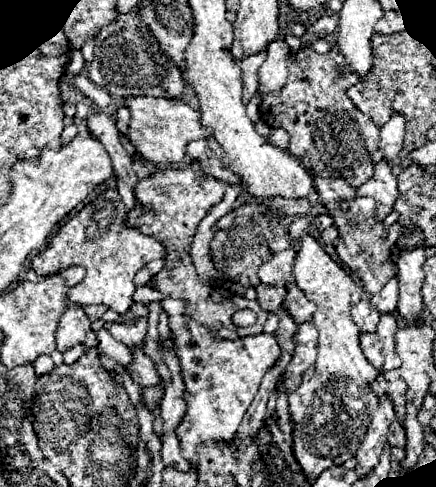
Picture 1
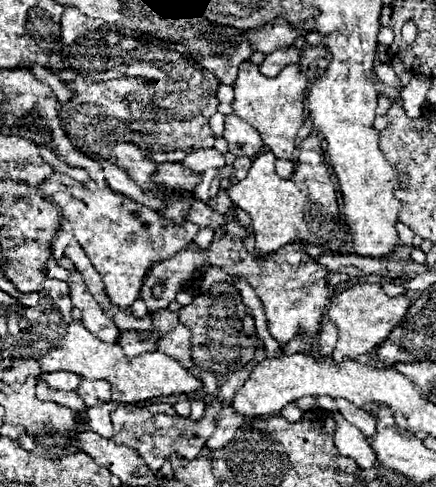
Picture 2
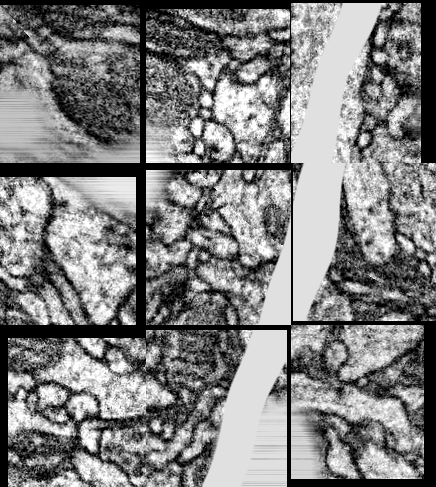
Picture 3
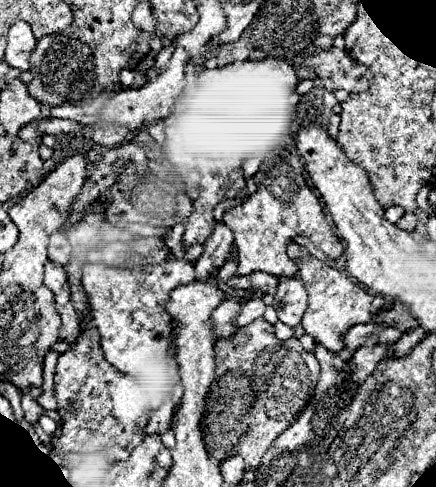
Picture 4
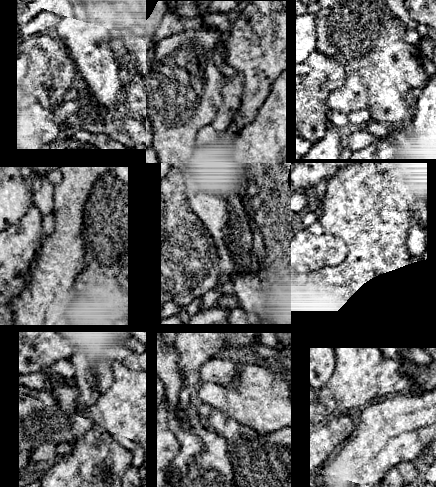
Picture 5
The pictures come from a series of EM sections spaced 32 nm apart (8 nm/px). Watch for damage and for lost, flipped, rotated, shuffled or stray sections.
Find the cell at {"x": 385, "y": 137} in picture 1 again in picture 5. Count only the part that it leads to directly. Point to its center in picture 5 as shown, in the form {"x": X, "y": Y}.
{"x": 301, "y": 37}

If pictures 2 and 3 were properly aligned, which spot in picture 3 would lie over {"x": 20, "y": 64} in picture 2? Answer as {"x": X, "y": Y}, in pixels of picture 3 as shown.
{"x": 15, "y": 32}

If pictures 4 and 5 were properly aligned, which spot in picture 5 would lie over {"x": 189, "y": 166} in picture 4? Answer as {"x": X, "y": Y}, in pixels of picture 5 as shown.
{"x": 74, "y": 464}

